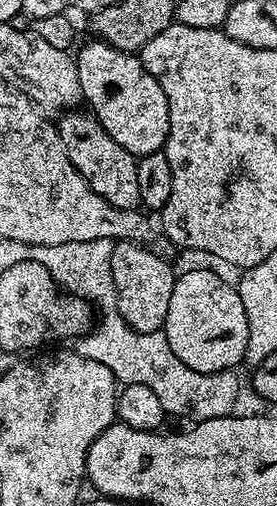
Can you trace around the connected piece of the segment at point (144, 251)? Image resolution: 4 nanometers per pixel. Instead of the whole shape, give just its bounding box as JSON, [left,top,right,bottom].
[111,240,176,333]

